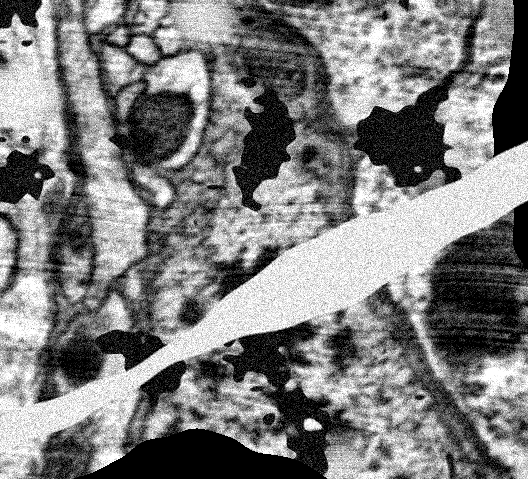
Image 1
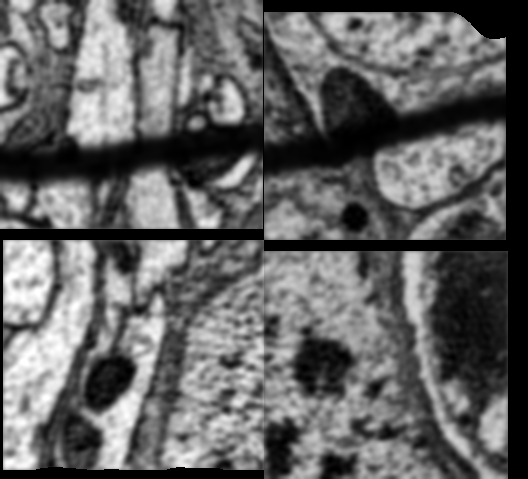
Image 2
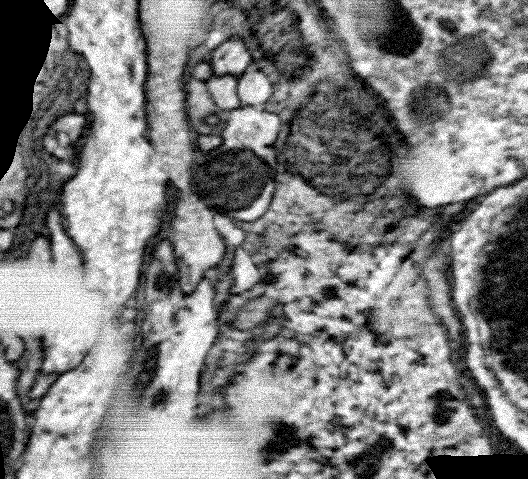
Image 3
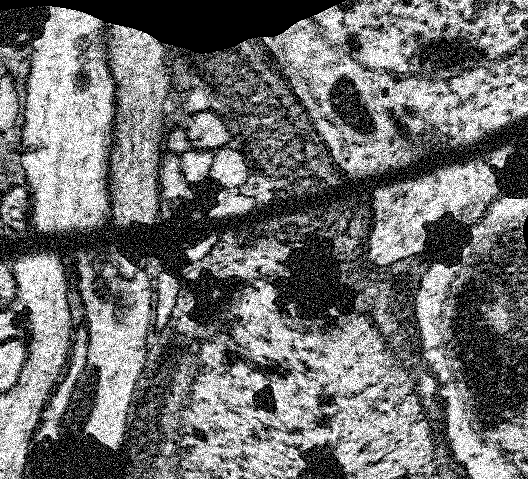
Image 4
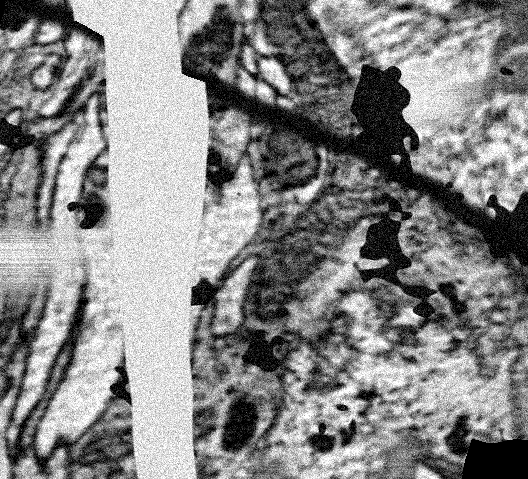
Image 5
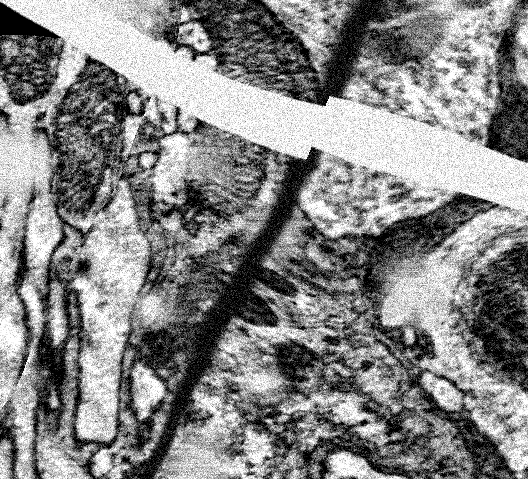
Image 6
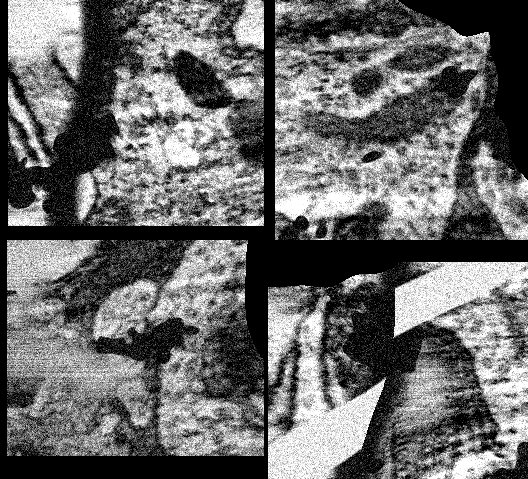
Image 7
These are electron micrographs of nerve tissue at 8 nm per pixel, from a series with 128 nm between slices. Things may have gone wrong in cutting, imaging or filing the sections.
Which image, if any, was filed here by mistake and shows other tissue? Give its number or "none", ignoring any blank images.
none

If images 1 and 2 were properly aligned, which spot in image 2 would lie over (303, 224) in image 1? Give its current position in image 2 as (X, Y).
(349, 297)

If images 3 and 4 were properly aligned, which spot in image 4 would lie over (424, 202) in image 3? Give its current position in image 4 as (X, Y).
(383, 252)

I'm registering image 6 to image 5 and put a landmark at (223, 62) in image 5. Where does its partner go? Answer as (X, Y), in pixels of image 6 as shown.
(109, 127)

